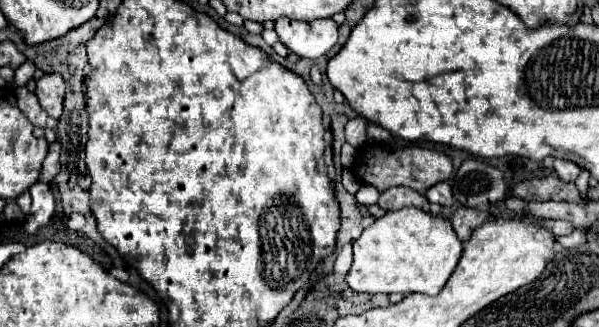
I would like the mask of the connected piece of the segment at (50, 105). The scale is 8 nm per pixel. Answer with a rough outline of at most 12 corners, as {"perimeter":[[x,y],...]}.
{"perimeter":[[45,74],[35,90],[49,118],[63,110],[65,82],[59,74]]}

